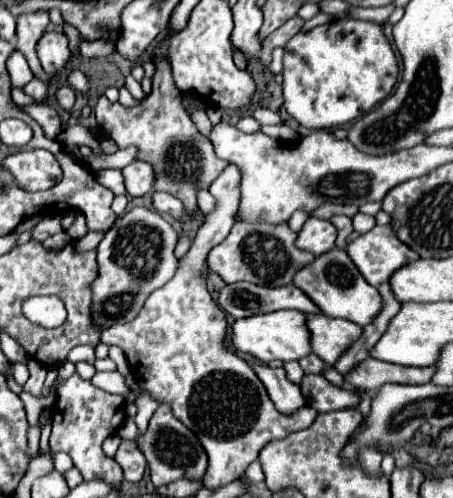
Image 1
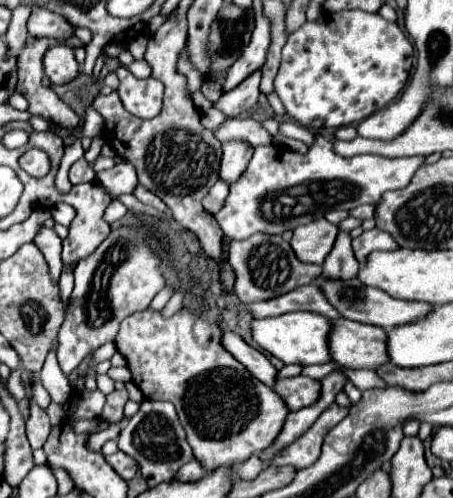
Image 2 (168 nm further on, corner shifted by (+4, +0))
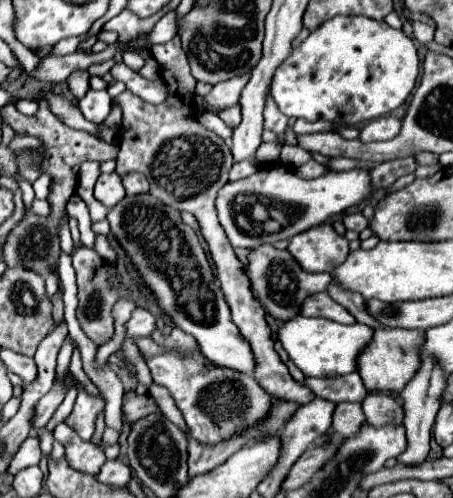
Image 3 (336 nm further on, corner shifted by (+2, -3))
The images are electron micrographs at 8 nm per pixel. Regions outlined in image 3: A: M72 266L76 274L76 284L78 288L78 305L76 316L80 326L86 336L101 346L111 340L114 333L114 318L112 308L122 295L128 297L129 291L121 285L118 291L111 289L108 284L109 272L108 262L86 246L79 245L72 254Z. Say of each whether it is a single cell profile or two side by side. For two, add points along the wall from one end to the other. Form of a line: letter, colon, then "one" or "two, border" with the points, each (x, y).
A: one

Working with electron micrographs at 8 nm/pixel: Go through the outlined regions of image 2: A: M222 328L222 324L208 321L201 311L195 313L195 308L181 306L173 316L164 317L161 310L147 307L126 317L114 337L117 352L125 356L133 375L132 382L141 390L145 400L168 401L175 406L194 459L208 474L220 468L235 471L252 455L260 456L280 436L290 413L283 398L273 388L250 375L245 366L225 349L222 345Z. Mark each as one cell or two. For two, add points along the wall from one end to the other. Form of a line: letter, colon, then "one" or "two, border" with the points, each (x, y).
A: one

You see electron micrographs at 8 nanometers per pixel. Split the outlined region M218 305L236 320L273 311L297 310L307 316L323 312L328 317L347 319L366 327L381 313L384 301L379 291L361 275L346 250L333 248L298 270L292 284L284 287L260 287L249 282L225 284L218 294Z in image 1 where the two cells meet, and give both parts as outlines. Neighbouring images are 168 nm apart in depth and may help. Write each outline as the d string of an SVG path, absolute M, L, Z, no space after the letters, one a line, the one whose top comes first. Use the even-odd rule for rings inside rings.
M333 248L328 253L316 257L313 263L297 271L292 284L304 291L324 315L347 319L347 321L357 323L360 327L369 325L369 322L372 322L383 310L384 301L379 291L367 283L355 263L347 255L346 250Z
M249 282L225 284L218 294L218 305L236 320L281 310L302 311L307 316L322 313L315 302L293 284L284 287L260 287Z

